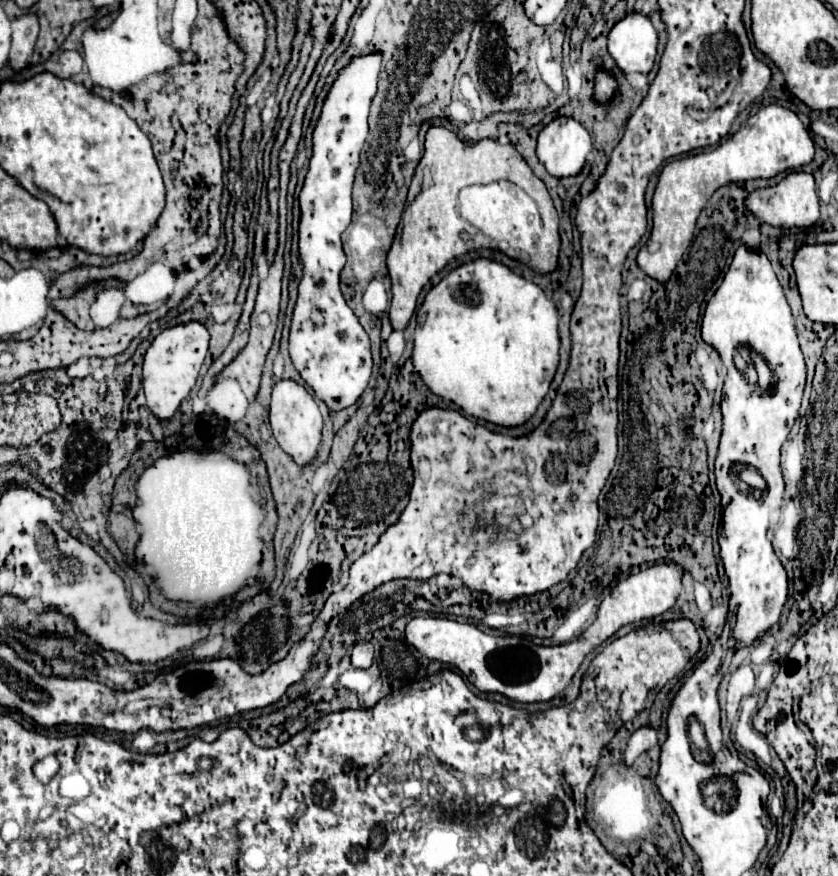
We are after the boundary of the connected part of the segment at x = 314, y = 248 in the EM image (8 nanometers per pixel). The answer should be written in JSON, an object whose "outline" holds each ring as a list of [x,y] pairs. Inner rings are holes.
{"outline":[[[381,52],[355,56],[349,60],[347,66],[341,68],[335,82],[331,84],[327,98],[321,108],[321,116],[313,130],[313,156],[309,160],[309,172],[305,176],[301,194],[299,194],[299,206],[301,206],[301,218],[299,218],[299,262],[301,262],[301,280],[299,280],[299,296],[293,312],[291,322],[291,334],[289,334],[289,356],[293,360],[293,366],[299,370],[301,378],[313,388],[315,396],[321,398],[331,410],[343,410],[359,400],[363,394],[373,360],[371,360],[371,348],[369,348],[369,336],[359,324],[353,310],[347,306],[341,288],[339,288],[339,274],[345,266],[345,254],[341,248],[341,232],[351,222],[351,186],[353,176],[359,166],[359,152],[367,136],[367,116],[371,108],[371,100],[377,94],[377,82],[381,72]],[[327,344],[341,344],[339,350],[331,350]]]}

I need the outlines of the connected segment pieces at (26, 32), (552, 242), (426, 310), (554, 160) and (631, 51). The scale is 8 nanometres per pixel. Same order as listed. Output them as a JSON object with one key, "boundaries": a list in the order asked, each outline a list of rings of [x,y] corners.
{"boundaries":[[[[23,14],[11,20],[13,28],[13,40],[11,40],[11,52],[9,52],[9,64],[13,70],[21,70],[29,64],[33,54],[33,44],[39,34],[39,22],[35,14]]],[[[431,126],[425,134],[425,154],[415,170],[405,210],[397,226],[391,250],[387,254],[387,268],[393,286],[389,318],[395,330],[403,330],[407,326],[409,318],[415,312],[417,298],[429,278],[433,278],[453,258],[469,250],[469,242],[465,242],[467,222],[461,220],[461,214],[457,212],[457,192],[469,184],[489,184],[491,180],[501,178],[521,186],[533,200],[537,200],[539,206],[543,222],[541,242],[545,244],[539,244],[535,252],[529,254],[529,266],[537,272],[555,270],[559,254],[559,218],[545,184],[531,172],[529,164],[515,150],[515,146],[509,142],[501,144],[499,140],[491,138],[483,138],[479,142],[465,142],[443,126]]],[[[477,258],[477,260],[465,262],[465,264],[457,266],[455,270],[451,270],[439,284],[435,284],[425,294],[423,304],[417,310],[417,326],[415,326],[415,332],[413,332],[413,336],[415,336],[415,340],[413,340],[413,368],[415,368],[415,372],[421,376],[421,380],[427,384],[427,388],[433,394],[451,400],[455,406],[465,410],[465,414],[469,414],[473,418],[481,418],[481,420],[493,422],[497,426],[519,426],[519,424],[527,422],[533,416],[533,412],[541,404],[541,400],[547,394],[549,384],[551,384],[551,380],[555,376],[555,370],[557,370],[557,364],[559,364],[557,320],[559,318],[557,318],[557,308],[555,308],[553,300],[549,300],[545,296],[545,292],[537,284],[533,284],[533,282],[525,280],[523,276],[515,274],[511,268],[507,268],[501,262],[495,262],[491,258]]],[[[559,116],[545,124],[537,136],[537,158],[557,178],[575,176],[591,152],[589,132],[573,118]]],[[[631,12],[621,18],[609,32],[609,54],[625,74],[647,74],[657,54],[657,30],[649,16]]]]}

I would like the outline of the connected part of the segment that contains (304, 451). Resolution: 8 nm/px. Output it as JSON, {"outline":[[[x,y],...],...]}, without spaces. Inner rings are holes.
{"outline":[[[279,380],[273,386],[269,422],[273,428],[275,440],[289,456],[293,456],[297,464],[307,464],[309,460],[315,458],[321,442],[321,414],[313,396],[295,380]]]}

